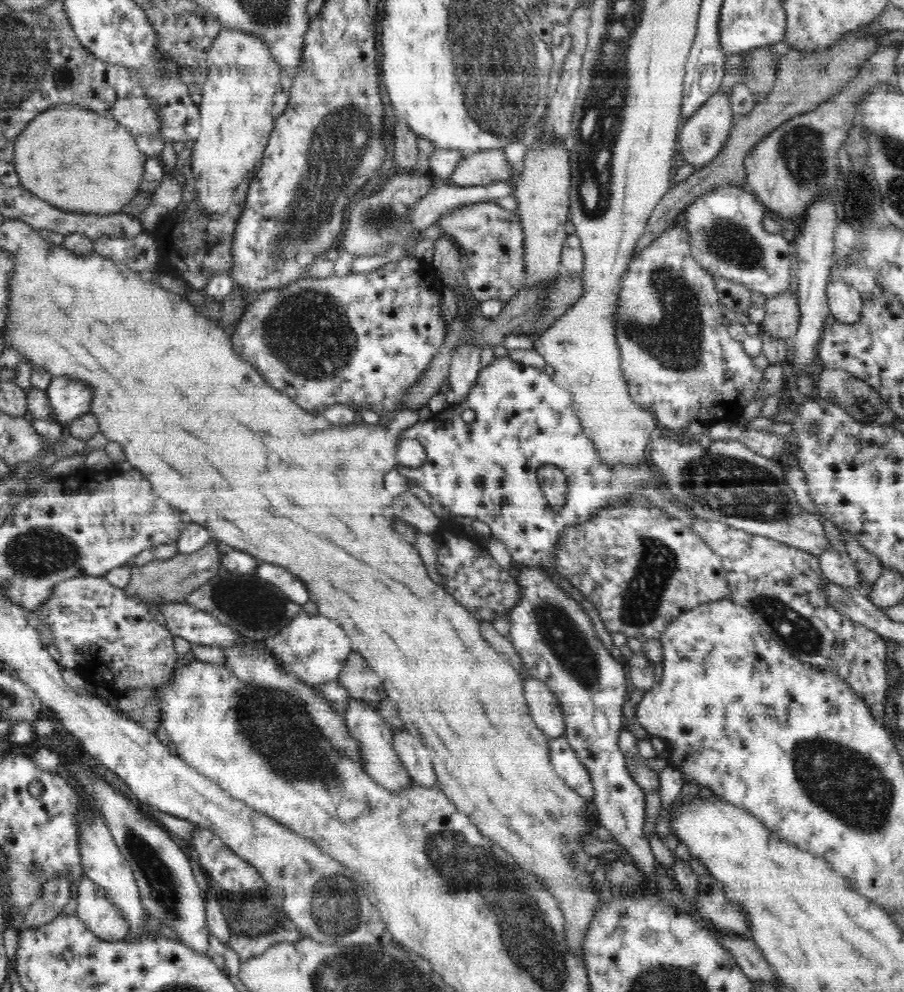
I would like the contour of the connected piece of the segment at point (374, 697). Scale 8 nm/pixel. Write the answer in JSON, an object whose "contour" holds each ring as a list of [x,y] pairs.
{"contour":[[[356,651],[346,658],[338,682],[348,689],[351,697],[368,702],[374,708],[377,708],[377,704],[387,696],[378,672],[366,666],[366,658],[362,658],[362,655]]]}

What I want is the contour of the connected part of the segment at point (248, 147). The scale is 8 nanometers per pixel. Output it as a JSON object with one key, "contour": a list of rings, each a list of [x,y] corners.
{"contour":[[[223,29],[207,52],[206,66],[208,74],[202,84],[203,100],[199,105],[201,131],[198,138],[194,140],[195,145],[189,162],[190,172],[194,178],[194,192],[199,200],[197,204],[208,213],[208,216],[214,216],[228,210],[228,206],[232,204],[234,192],[240,186],[240,180],[246,178],[246,174],[250,174],[261,165],[263,152],[273,130],[274,117],[271,109],[274,95],[281,86],[281,67],[270,56],[266,43],[260,37]]]}

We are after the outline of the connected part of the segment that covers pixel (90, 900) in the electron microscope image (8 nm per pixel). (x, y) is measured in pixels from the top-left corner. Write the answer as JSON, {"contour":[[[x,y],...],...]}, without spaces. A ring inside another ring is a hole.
{"contour":[[[86,876],[78,886],[76,916],[102,941],[122,941],[132,932],[122,911]]]}

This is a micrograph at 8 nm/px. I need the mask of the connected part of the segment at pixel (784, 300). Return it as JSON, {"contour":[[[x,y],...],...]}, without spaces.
{"contour":[[[789,291],[770,297],[765,302],[765,317],[760,323],[761,334],[765,331],[771,336],[786,340],[798,330],[800,311],[797,293]]]}

